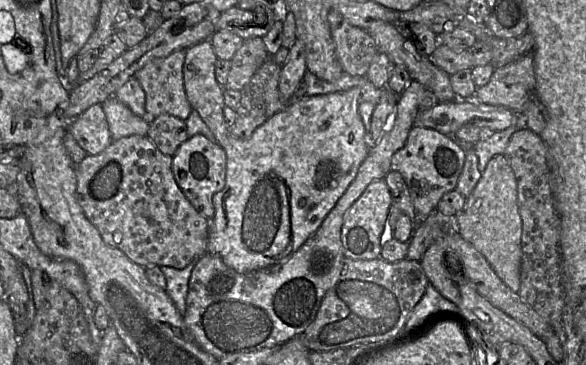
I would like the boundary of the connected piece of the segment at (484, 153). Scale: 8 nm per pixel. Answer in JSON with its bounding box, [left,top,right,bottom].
[473,114,527,173]

